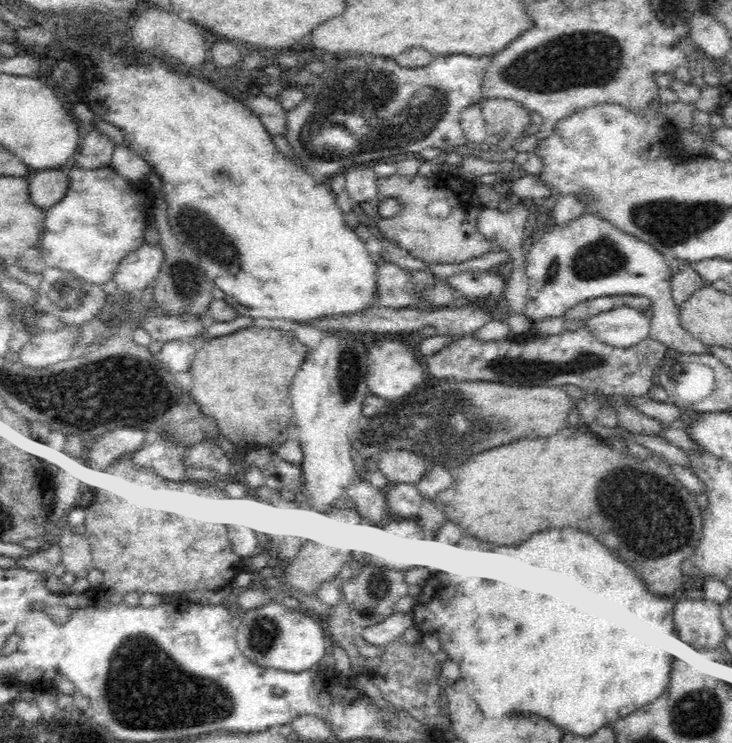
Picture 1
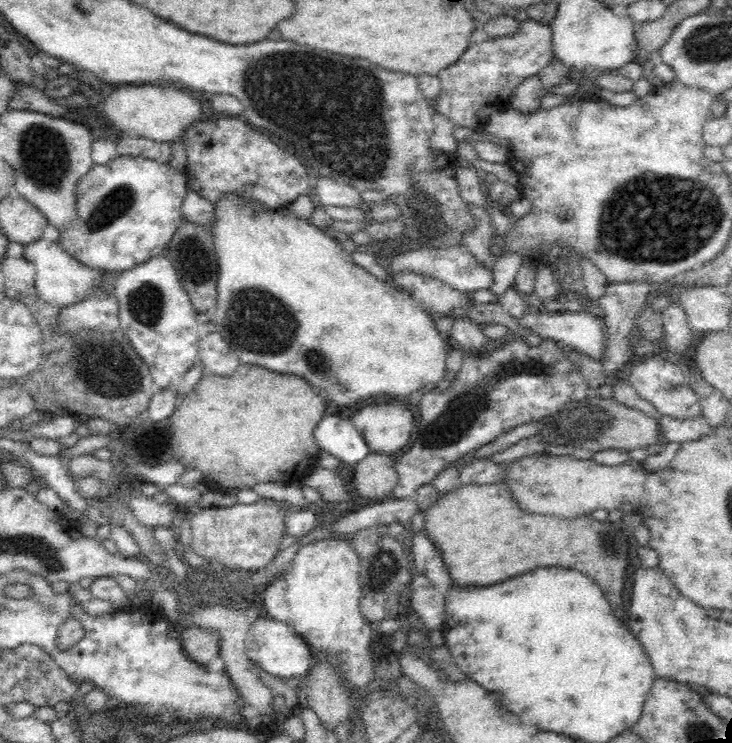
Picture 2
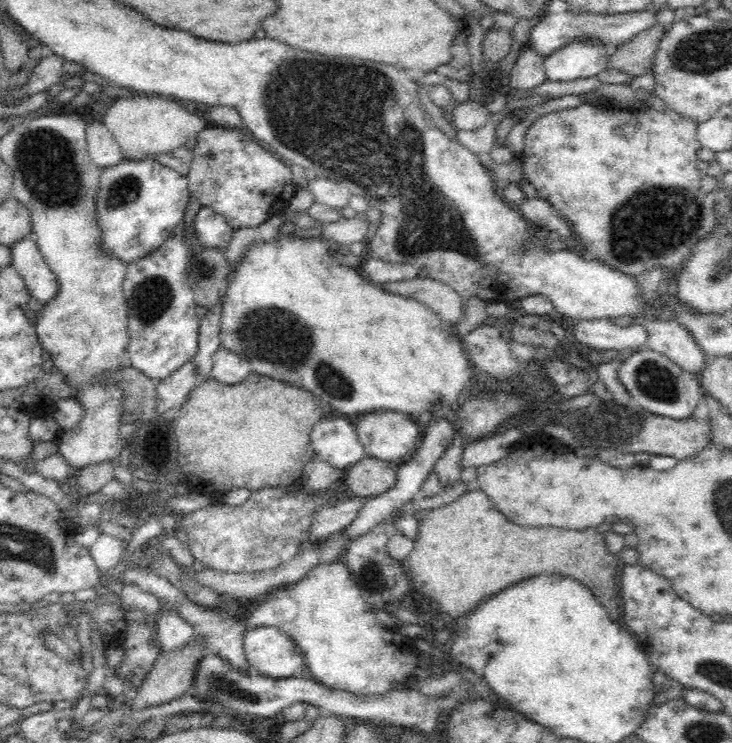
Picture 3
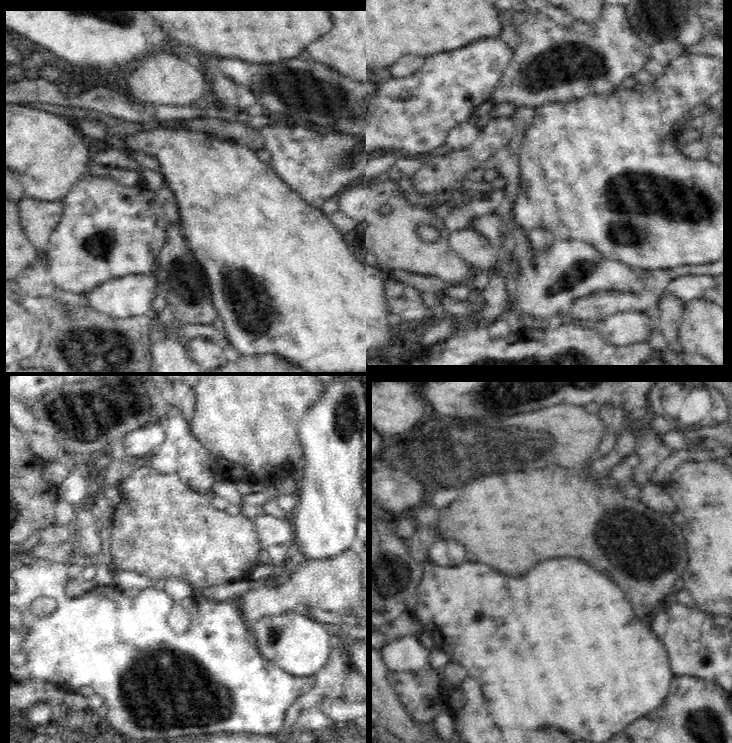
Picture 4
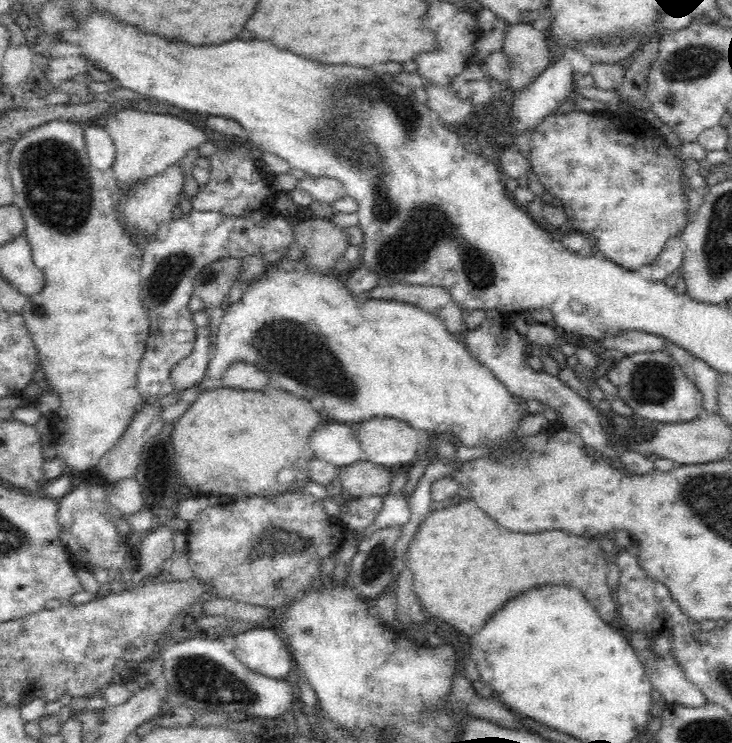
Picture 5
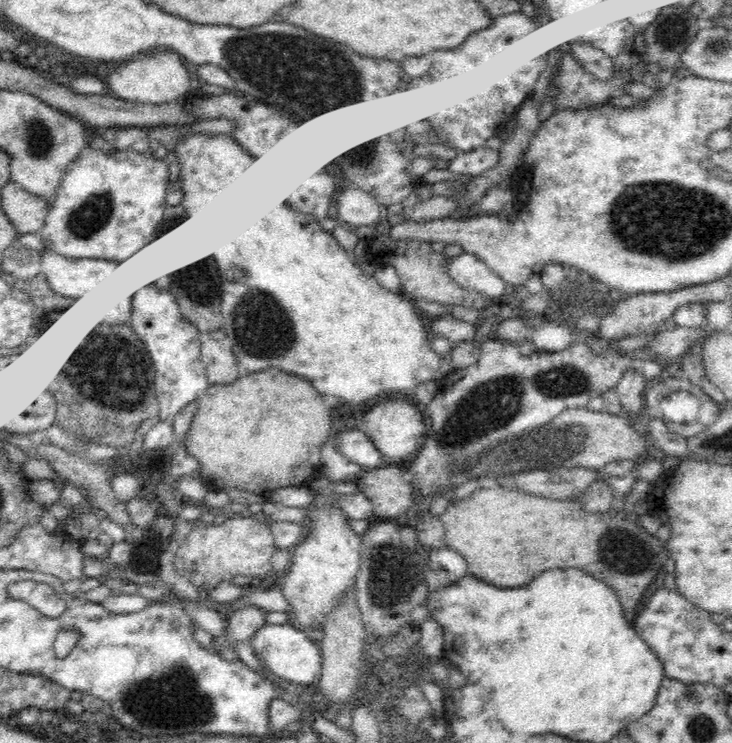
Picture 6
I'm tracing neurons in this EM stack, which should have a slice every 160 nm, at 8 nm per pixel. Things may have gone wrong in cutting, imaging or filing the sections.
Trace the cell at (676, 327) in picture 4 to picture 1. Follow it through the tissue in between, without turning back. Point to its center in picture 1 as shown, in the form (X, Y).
(686, 283)

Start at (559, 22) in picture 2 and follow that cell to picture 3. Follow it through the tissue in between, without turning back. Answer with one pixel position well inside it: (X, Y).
(578, 60)

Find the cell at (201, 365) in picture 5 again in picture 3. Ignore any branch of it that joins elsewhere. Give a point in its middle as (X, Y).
(172, 392)

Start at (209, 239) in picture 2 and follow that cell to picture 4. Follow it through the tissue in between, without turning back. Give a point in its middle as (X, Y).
(181, 279)

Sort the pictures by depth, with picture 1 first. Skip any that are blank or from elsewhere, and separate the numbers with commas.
1, 4, 6, 2, 3, 5

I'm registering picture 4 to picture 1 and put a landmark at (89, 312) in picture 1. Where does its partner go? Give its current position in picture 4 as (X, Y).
(92, 331)

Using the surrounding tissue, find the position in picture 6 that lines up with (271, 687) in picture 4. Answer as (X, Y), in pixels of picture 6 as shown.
(265, 690)

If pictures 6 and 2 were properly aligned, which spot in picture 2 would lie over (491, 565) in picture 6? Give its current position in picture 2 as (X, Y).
(482, 550)

